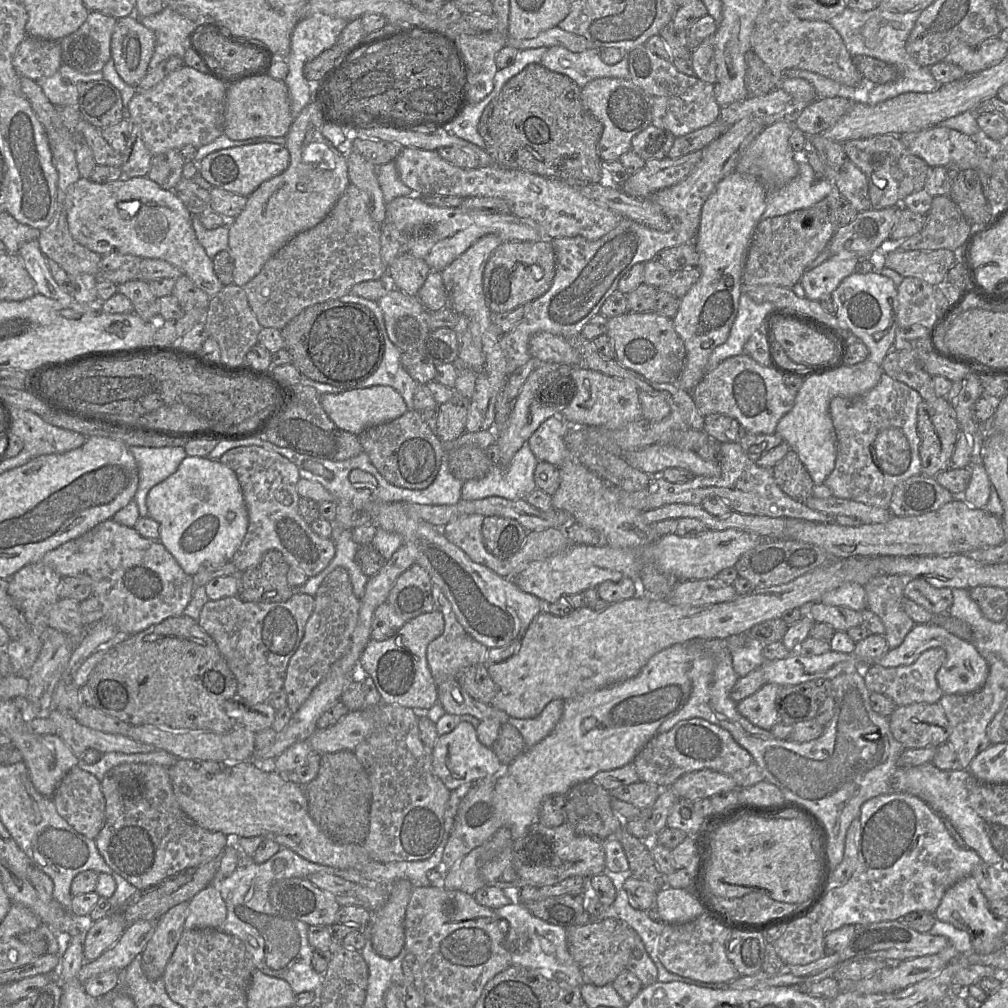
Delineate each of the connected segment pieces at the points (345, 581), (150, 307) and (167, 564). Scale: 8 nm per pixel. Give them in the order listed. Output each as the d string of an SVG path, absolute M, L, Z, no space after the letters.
M342 567L335 568L322 581L314 596L314 609L306 623L303 638L288 663L283 691L287 695L287 707L293 714L327 675L332 664L348 649L357 626L359 609L360 599L353 593L348 571Z
M134 279L117 285L117 291L126 296L133 305L133 312L144 321L155 322L159 319L158 298L152 292L149 282Z
M107 519L78 538L47 552L40 562L54 569L61 577L88 576L93 583L93 595L102 604L104 619L113 624L120 636L131 636L163 620L183 615L195 584L159 540L141 536L133 527Z

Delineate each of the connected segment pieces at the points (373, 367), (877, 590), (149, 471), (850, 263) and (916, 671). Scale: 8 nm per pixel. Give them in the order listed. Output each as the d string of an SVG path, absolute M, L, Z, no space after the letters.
M328 300L305 308L280 331L285 342L284 349L291 355L291 363L304 377L314 381L307 381L307 385L320 394L342 393L337 387L358 386L359 389L364 389L376 385L391 386L403 397L408 410L414 409L413 396L419 384L403 368L400 361L402 352L389 338L384 340L379 322L368 308L340 300Z
M882 575L865 584L867 607L880 617L884 626L884 637L890 649L898 647L915 622L902 607L906 579L900 576Z
M128 446L139 471L139 484L134 495L140 517L148 517L146 497L149 491L176 472L187 457L184 447L140 447Z
M843 251L830 256L819 266L805 271L800 279L806 292L805 299L819 301L823 296L831 295L846 277L855 272L855 267L861 259L853 252Z
M930 648L923 652L917 661L911 665L898 667L883 667L877 664L864 667L862 670L865 685L870 692L876 692L889 697L896 706L906 706L913 703L938 703L944 695L940 689L936 674L946 660L946 652L941 648Z

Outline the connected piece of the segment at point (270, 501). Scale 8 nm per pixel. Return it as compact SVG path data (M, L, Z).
M254 445L230 449L219 461L236 473L249 520L247 533L231 563L242 572L255 566L266 552L277 550L289 567L301 570L307 578L323 571L335 556L335 544L332 538L324 539L314 533L299 514L297 466L277 452Z

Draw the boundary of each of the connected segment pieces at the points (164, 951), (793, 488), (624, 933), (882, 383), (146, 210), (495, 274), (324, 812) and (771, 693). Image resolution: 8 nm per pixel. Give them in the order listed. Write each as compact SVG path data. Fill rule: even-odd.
M182 902L164 913L157 923L156 930L141 953L142 969L150 980L163 976L184 931L189 902Z
M790 449L773 469L776 483L785 494L801 503L813 496L815 483L795 451Z
M608 914L600 921L583 926L573 925L565 928L568 950L580 968L583 984L604 986L611 984L627 969L633 947L633 929L615 915Z
M882 373L878 384L866 394L857 397L834 397L830 401L829 411L835 428L837 438L837 456L835 467L823 484L829 487L833 495L839 498L850 499L867 505L889 509L894 488L904 480L921 474L922 464L919 454L920 436L917 431L918 405L923 401L921 395L906 384L892 379L887 374Z
M123 176L106 184L81 177L69 186L65 208L73 239L91 251L102 256L127 254L167 261L179 268L209 297L215 296L224 287L214 271L213 260L193 229L193 215L177 193L162 188L148 176Z
M548 238L536 241L503 241L491 254L484 269L483 291L493 313L525 306L549 290L556 272L556 255Z
M353 751L321 755L316 778L303 788L309 815L326 835L341 844L363 844L370 830L372 793L368 775Z
M766 683L753 695L737 702L738 712L754 725L770 730L778 721L776 697L781 686Z

